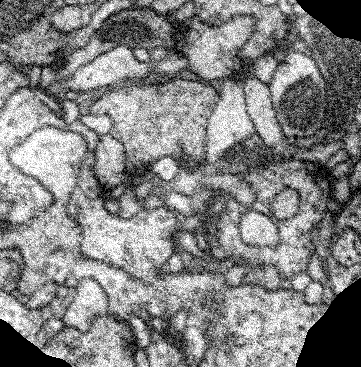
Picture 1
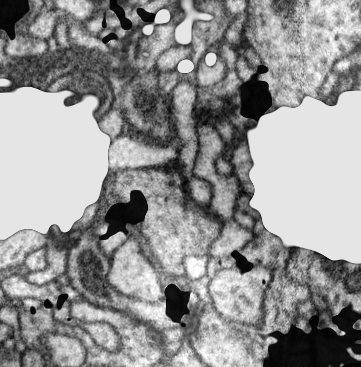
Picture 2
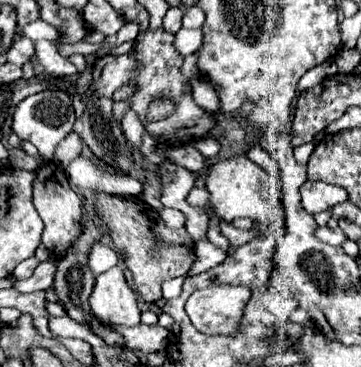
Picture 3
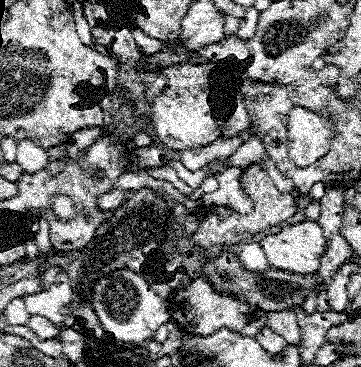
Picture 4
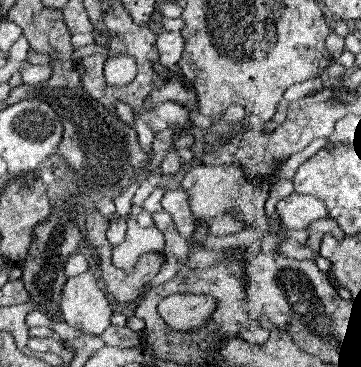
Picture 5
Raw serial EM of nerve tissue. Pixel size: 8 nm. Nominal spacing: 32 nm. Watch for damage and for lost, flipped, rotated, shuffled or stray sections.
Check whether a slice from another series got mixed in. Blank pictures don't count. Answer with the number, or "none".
none

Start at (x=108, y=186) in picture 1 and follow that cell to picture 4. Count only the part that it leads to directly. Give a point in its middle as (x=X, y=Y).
(x=250, y=150)

